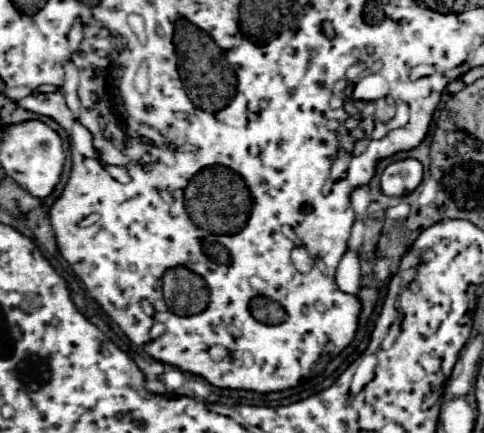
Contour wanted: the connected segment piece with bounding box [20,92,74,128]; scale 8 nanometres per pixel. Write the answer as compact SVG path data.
M56 92L56 94L30 94L20 100L20 106L30 112L36 112L40 116L52 118L54 122L58 122L64 128L66 128L66 124L70 124L66 120L74 120L72 112L68 110L64 96L60 92Z

